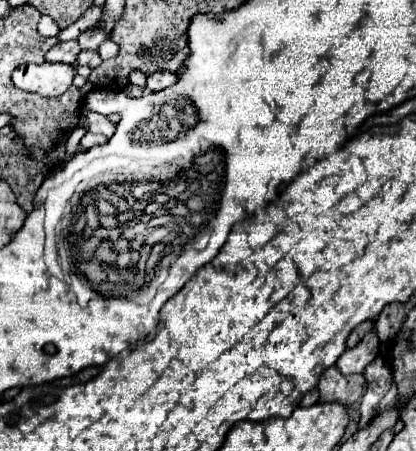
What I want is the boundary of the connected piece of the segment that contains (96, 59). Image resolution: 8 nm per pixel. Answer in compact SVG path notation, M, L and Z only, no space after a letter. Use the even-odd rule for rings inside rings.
M82 51L80 55L78 55L78 61L76 61L78 65L88 65L90 69L94 69L94 67L98 67L100 63L102 63L102 59L100 59L100 55L98 55L98 51Z

